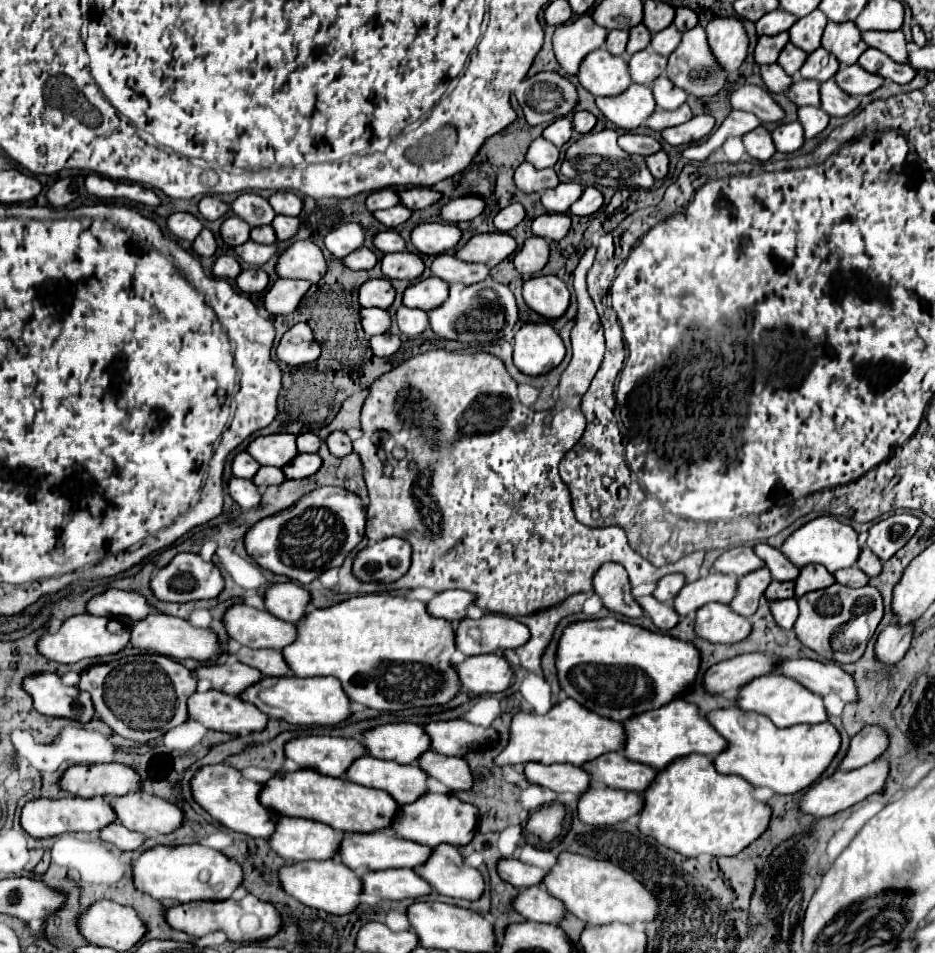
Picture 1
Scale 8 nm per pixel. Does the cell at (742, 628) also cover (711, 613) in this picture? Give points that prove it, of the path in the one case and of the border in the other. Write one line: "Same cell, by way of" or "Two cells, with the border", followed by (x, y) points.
Same cell, by way of (728, 623)

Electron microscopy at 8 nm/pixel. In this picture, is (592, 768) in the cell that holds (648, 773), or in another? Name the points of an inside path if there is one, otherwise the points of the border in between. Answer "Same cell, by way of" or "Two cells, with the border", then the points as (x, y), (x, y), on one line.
Same cell, by way of (620, 770)

